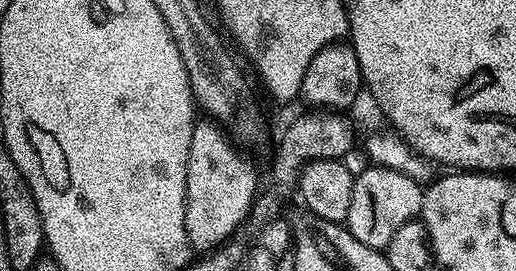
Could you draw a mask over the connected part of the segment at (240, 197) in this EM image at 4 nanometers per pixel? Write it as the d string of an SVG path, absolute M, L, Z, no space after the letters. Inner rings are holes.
M203 118L196 123L193 138L189 142L189 162L187 163L187 201L185 202L185 234L196 253L206 254L223 247L243 223L248 223L251 209L257 199L255 187L259 176L255 168L238 152L232 137L216 121Z

